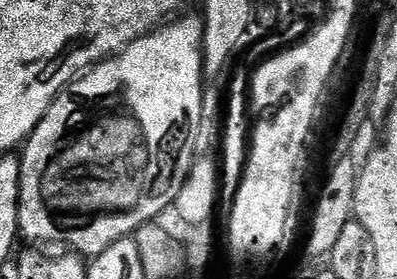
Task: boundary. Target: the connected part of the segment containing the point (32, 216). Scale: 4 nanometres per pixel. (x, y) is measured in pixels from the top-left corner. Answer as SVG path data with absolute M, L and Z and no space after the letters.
M179 16L174 20L168 21L166 24L160 24L155 29L150 30L145 36L141 36L128 42L126 46L117 54L111 55L110 58L103 59L102 62L95 63L94 66L90 67L86 72L80 73L79 77L71 83L67 89L59 93L58 96L53 100L53 104L45 112L45 116L37 124L37 128L31 134L31 137L27 139L25 145L21 150L21 157L19 158L19 167L21 168L21 180L19 181L19 233L25 239L28 238L28 243L31 244L43 244L39 242L64 242L67 248L70 248L74 253L80 256L86 256L88 259L96 258L101 252L105 252L105 248L109 248L117 240L122 238L130 238L134 235L136 230L140 230L146 222L154 222L160 216L159 213L163 209L170 207L174 203L175 198L181 192L181 188L185 184L188 172L191 171L193 165L193 151L192 146L194 144L195 133L198 130L198 125L201 122L201 110L203 92L205 89L205 75L203 72L203 19L202 17L195 16L195 18L183 18L187 16Z

